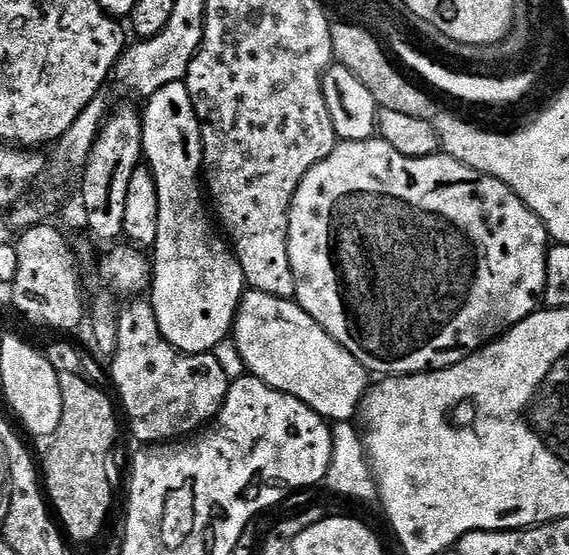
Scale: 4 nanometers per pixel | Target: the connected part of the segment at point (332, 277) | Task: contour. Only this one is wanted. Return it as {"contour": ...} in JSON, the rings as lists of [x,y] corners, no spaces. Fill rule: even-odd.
{"contour":[[[343,140],[327,154],[299,182],[289,207],[289,229],[287,230],[287,250],[291,258],[291,270],[295,278],[297,304],[346,348],[365,367],[366,372],[378,377],[414,376],[420,372],[438,372],[444,368],[463,362],[480,348],[510,332],[516,324],[523,322],[530,314],[538,311],[539,301],[545,295],[547,282],[547,254],[551,247],[551,237],[544,222],[534,214],[499,178],[488,176],[486,172],[471,170],[455,158],[444,154],[430,154],[427,158],[407,158],[399,154],[395,146],[386,140]]]}

